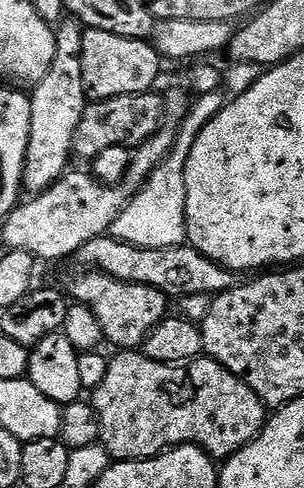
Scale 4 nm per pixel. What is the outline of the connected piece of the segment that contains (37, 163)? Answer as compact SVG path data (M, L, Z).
M67 19L55 29L55 54L53 63L41 79L41 83L34 86L31 98L31 122L29 123L29 147L27 158L23 168L23 187L28 194L38 195L50 189L59 182L68 172L67 164L73 161L73 150L75 148L75 136L77 127L81 123L84 111L89 104L85 83L81 79L81 41L83 39L84 26L74 19Z

